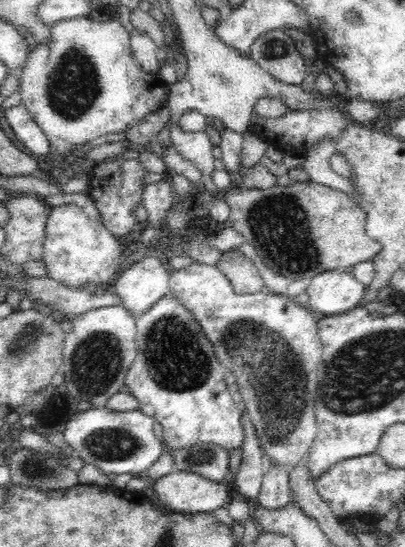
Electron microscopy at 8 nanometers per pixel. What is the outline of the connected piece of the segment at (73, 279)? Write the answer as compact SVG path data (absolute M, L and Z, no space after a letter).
M76 204L51 207L46 221L46 237L40 259L48 266L48 277L62 283L62 286L78 288L92 282L99 289L108 287L110 278L118 274L122 266L122 246L116 242L118 238L106 228L94 225Z

